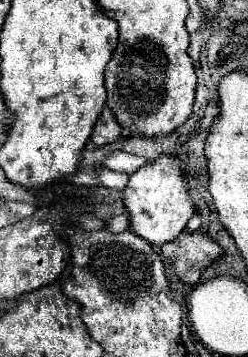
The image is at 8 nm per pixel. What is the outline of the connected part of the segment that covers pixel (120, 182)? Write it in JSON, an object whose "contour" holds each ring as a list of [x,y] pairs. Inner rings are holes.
{"contour":[[[106,167],[100,169],[98,177],[100,177],[100,181],[102,181],[104,187],[118,189],[118,191],[124,191],[124,187],[126,187],[126,183],[128,183],[128,175],[126,175],[126,173],[114,173],[114,171],[106,169]]]}

